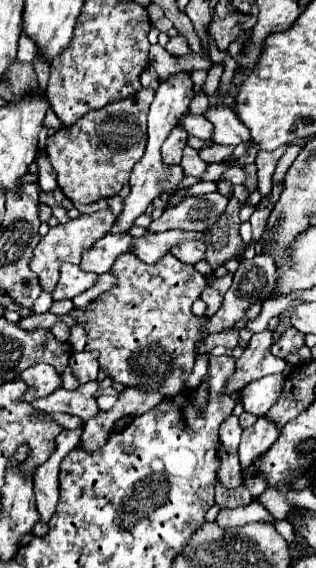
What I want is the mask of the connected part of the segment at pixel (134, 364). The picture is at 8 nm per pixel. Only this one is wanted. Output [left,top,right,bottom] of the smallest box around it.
[69,251,207,395]

